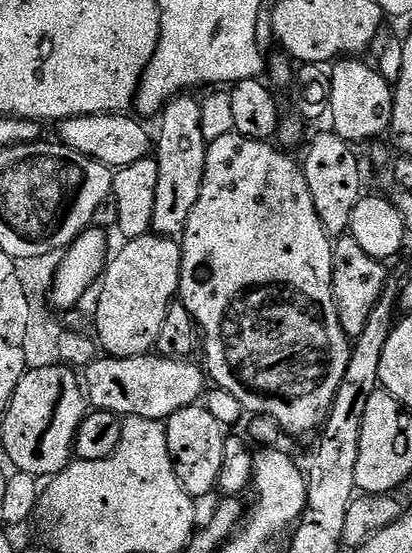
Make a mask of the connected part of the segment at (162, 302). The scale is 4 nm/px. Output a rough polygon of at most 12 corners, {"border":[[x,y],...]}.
{"border":[[148,234],[110,257],[97,344],[154,349],[176,299],[183,250]]}

